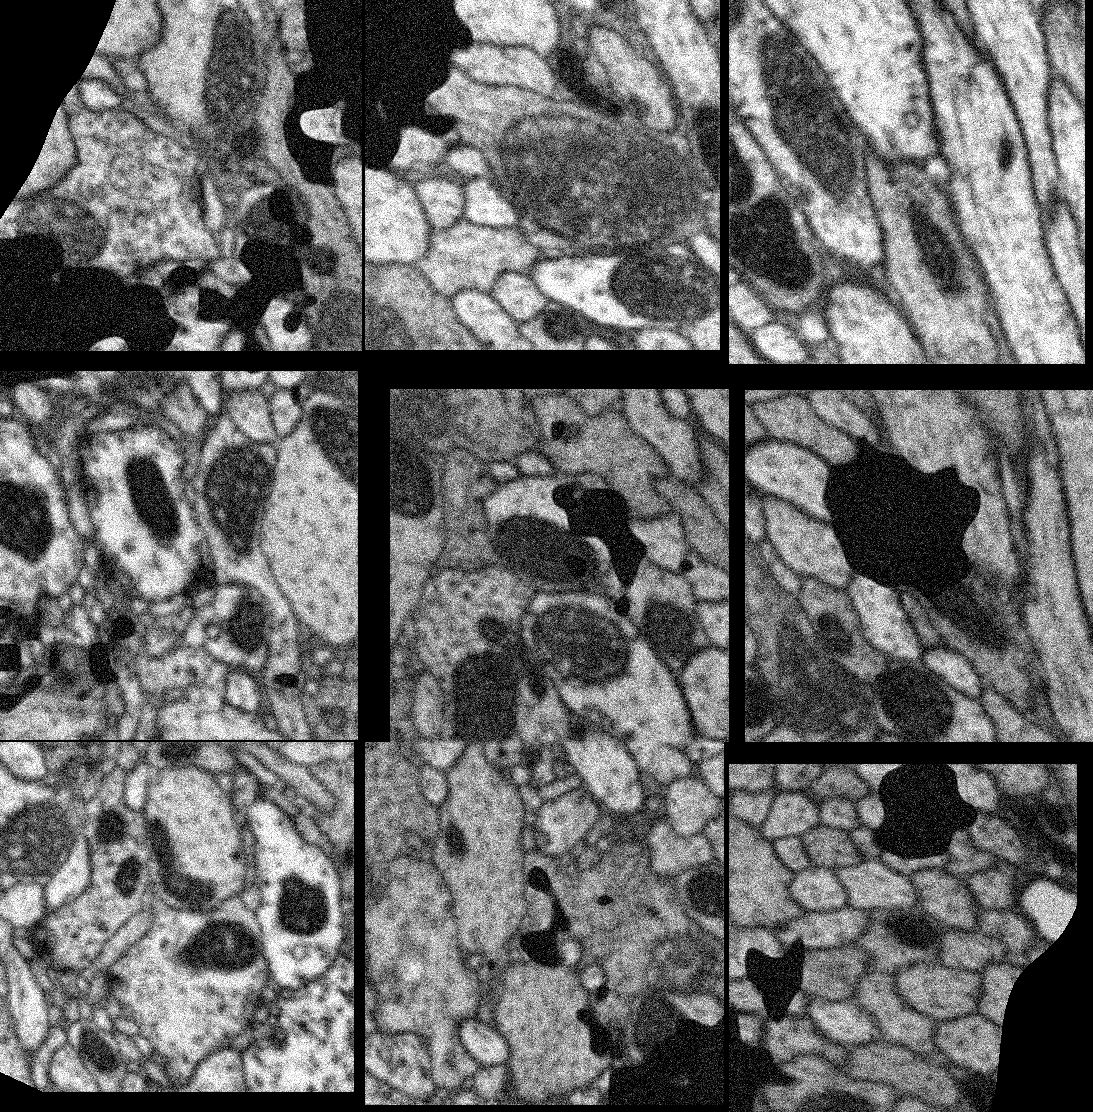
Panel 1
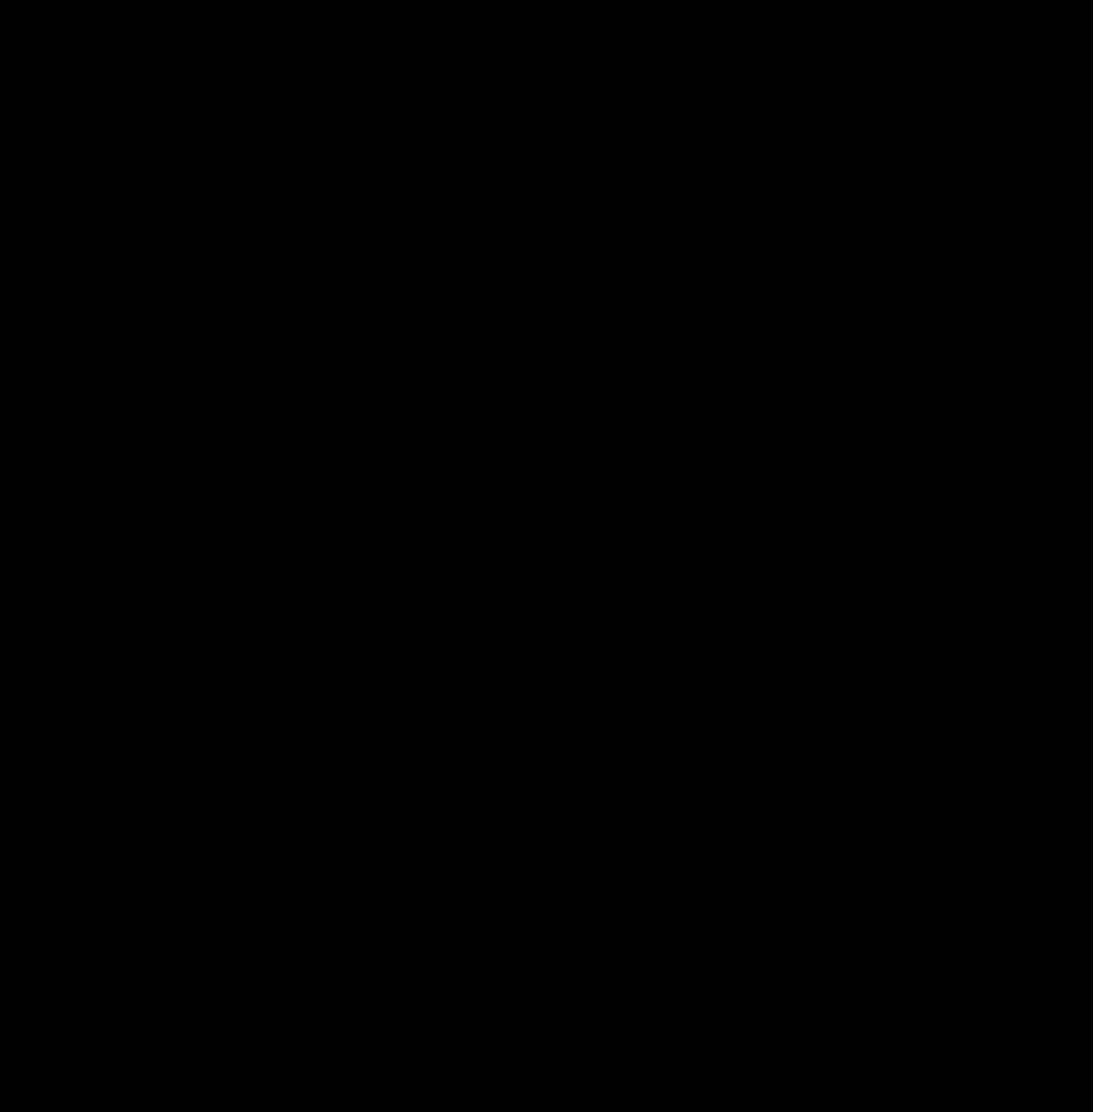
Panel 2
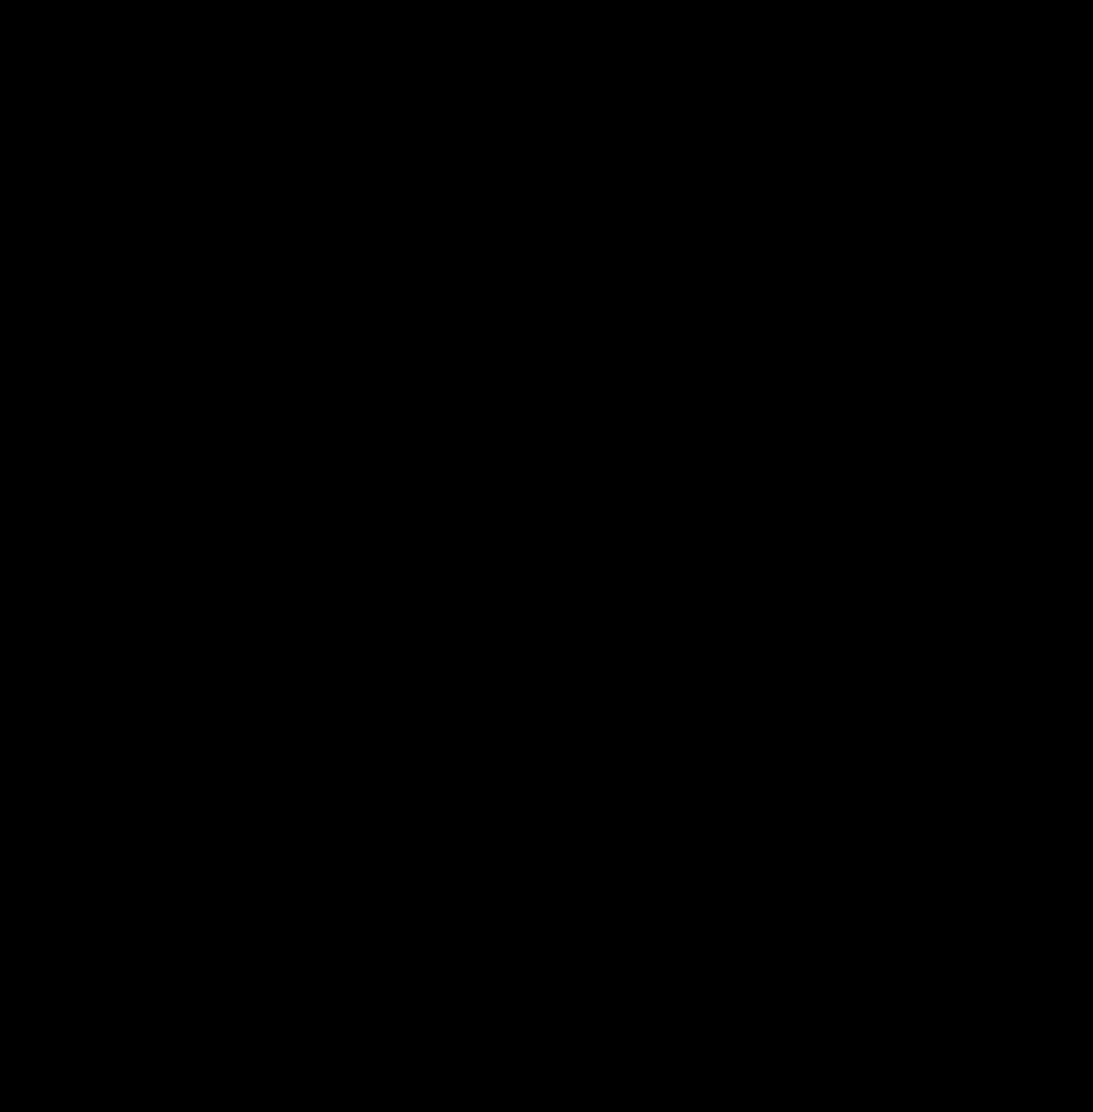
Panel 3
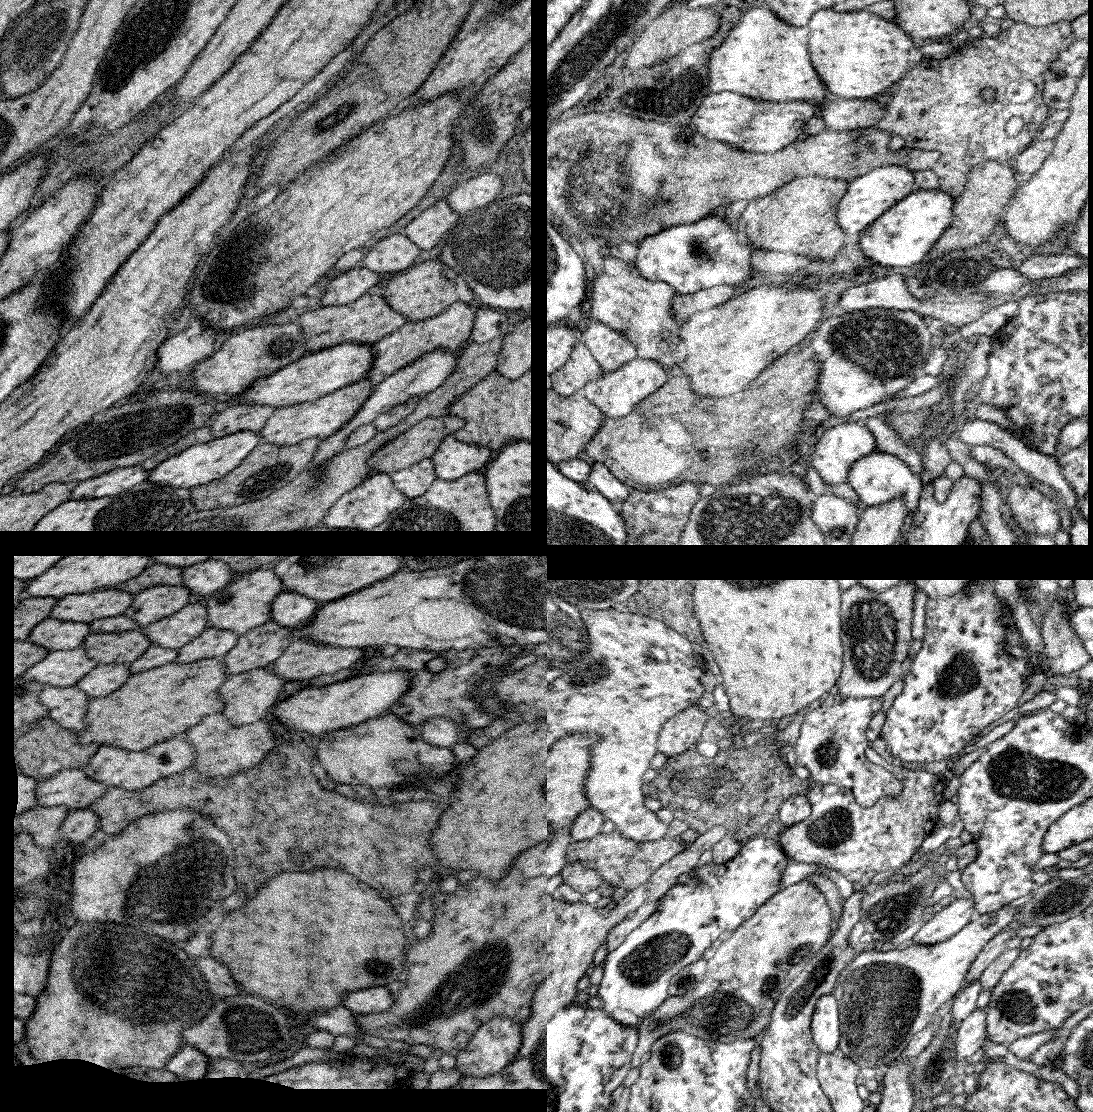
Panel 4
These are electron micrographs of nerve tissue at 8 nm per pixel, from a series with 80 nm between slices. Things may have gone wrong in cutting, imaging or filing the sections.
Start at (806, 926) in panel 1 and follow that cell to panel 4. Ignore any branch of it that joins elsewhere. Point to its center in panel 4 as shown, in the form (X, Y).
(67, 705)

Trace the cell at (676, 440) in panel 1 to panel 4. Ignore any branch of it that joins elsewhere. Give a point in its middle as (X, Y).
(521, 347)

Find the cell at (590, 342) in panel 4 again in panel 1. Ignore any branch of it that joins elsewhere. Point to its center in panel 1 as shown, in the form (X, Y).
(518, 294)

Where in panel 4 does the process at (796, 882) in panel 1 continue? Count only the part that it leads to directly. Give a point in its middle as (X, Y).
(105, 678)

